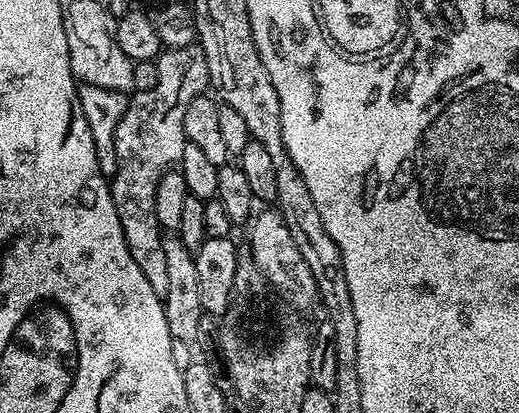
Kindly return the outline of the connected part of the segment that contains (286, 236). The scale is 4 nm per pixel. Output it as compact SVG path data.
M273 207L262 209L265 210L262 213L260 210L251 221L253 230L249 233L249 245L253 248L252 264L260 276L262 273L273 284L274 291L281 296L280 300L284 304L298 311L306 311L305 309L316 306L319 301L315 275L311 275L311 267L307 267L303 255L299 255L299 247L295 247L295 239L291 239L291 231L287 231L283 215Z

